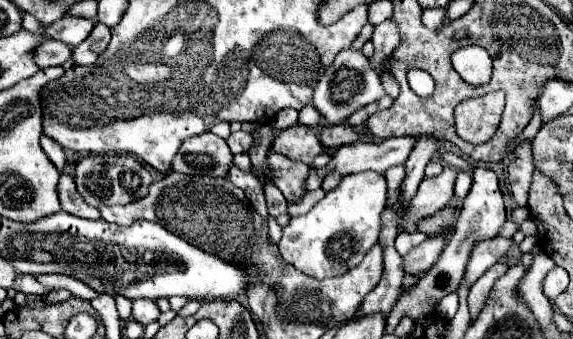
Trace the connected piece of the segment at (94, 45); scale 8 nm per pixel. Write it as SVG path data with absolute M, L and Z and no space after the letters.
M95 24L93 32L79 46L73 48L75 66L91 66L91 64L95 64L99 54L103 54L105 48L109 46L109 38L111 38L109 28L103 26L103 24Z

